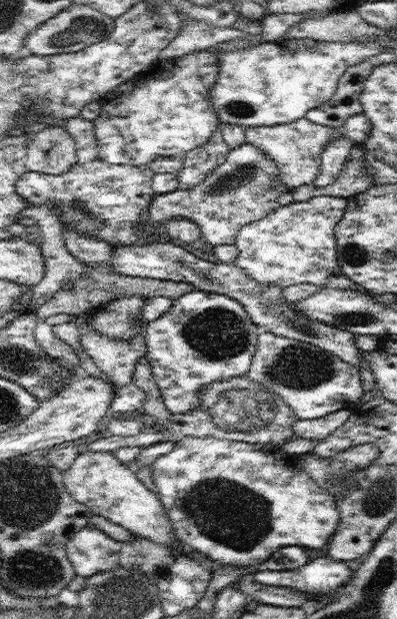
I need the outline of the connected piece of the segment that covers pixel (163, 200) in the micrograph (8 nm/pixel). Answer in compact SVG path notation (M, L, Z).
M246 142L237 148L232 148L227 158L213 172L209 172L203 182L196 184L193 188L187 190L178 188L165 194L156 193L147 212L150 219L145 221L145 227L148 224L153 227L159 226L165 224L169 219L185 217L199 225L201 236L205 238L206 242L212 245L233 245L242 226L265 218L276 208L287 206L293 200L293 191L280 183L278 176L280 174L276 162L262 153L258 146Z

